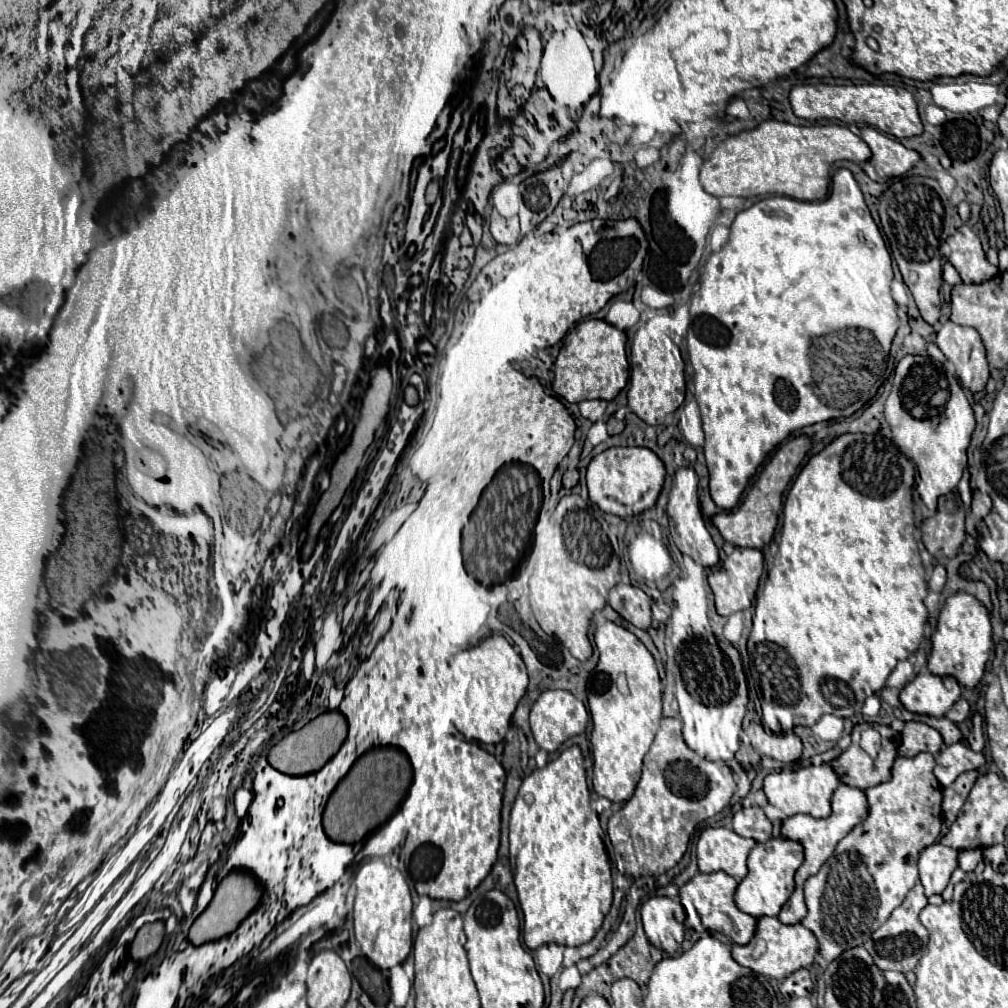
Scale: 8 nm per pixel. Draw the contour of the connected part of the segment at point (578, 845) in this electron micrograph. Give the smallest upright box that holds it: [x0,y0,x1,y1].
[509,746,613,950]

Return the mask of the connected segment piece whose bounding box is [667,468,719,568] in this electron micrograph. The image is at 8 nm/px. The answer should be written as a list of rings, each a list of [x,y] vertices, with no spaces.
[[[679,468],[675,472],[675,484],[669,492],[669,504],[667,504],[667,514],[669,514],[669,532],[675,542],[675,546],[681,550],[681,554],[691,556],[697,564],[701,566],[715,566],[719,562],[719,552],[711,540],[711,534],[705,528],[701,510],[699,510],[698,476],[693,468]]]

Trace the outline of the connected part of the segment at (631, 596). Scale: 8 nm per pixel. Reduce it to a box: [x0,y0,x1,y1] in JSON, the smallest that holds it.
[609,584,651,630]

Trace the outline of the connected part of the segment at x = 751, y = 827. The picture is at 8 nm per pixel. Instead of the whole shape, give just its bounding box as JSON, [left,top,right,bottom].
[733,806,771,842]

